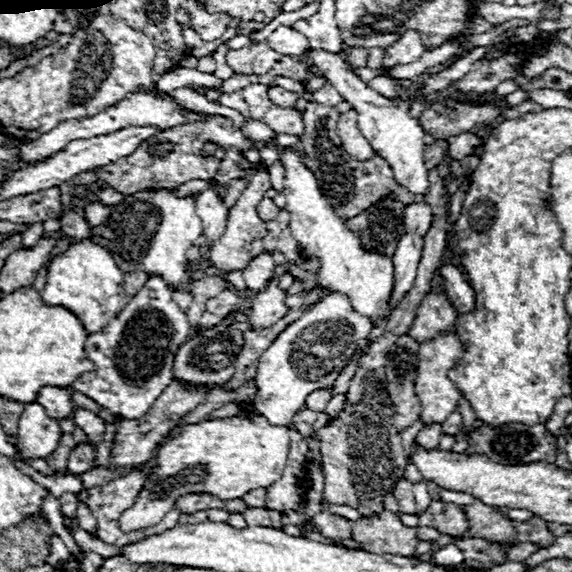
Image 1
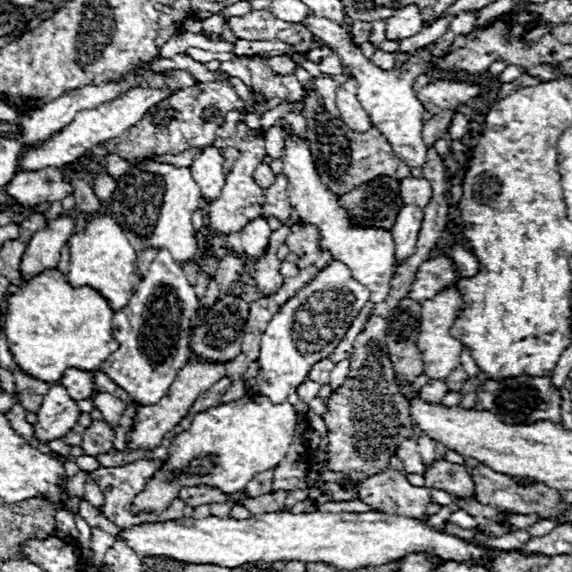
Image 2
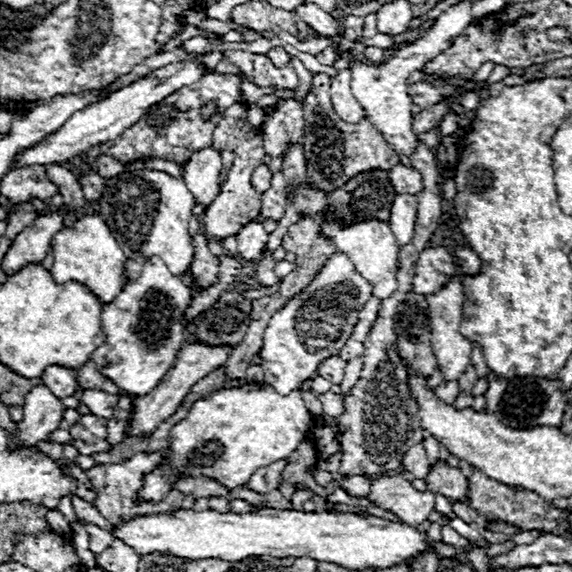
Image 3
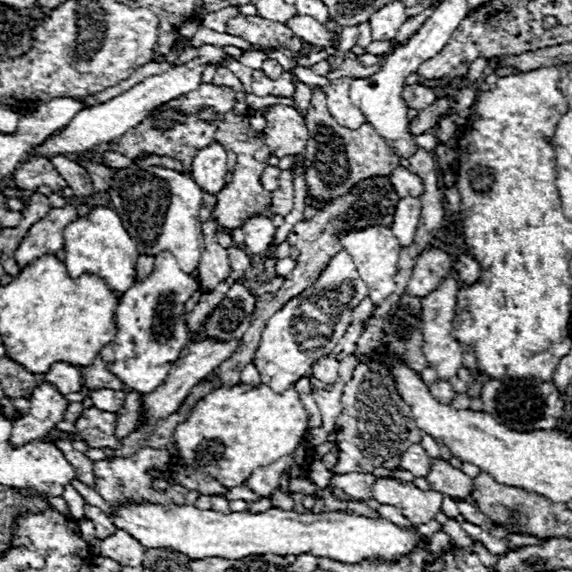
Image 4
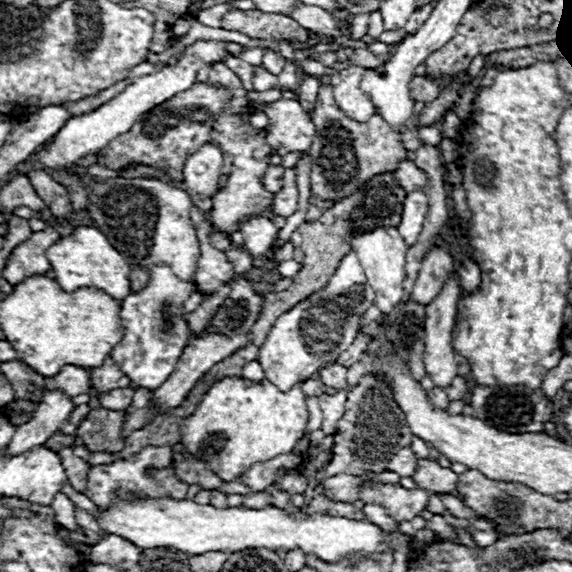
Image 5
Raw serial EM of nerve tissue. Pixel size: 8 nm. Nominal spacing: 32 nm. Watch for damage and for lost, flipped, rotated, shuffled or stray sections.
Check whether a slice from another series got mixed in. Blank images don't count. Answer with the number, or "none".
none

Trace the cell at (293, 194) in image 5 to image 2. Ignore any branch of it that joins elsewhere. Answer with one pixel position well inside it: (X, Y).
(275, 204)

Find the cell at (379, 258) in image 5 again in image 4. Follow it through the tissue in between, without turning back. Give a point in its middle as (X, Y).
(374, 249)

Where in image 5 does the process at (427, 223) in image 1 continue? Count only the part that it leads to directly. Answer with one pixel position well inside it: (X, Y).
(410, 175)

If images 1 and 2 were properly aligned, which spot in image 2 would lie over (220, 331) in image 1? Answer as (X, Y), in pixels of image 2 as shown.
(225, 304)

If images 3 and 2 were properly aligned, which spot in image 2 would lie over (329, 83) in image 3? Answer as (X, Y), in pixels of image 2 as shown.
(334, 90)

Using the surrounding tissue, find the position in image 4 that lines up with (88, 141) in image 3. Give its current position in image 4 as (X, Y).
(94, 140)

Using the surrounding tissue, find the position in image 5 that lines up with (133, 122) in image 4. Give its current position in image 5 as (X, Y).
(123, 129)

